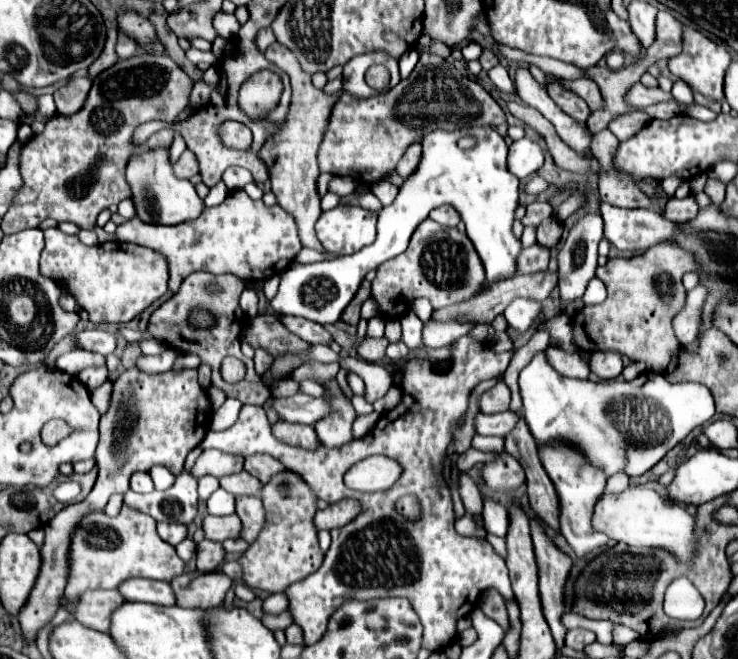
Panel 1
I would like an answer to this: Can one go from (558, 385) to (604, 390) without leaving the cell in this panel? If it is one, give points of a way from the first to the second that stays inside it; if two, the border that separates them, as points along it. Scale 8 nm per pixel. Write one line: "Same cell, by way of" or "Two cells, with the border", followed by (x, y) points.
Same cell, by way of (580, 396)

